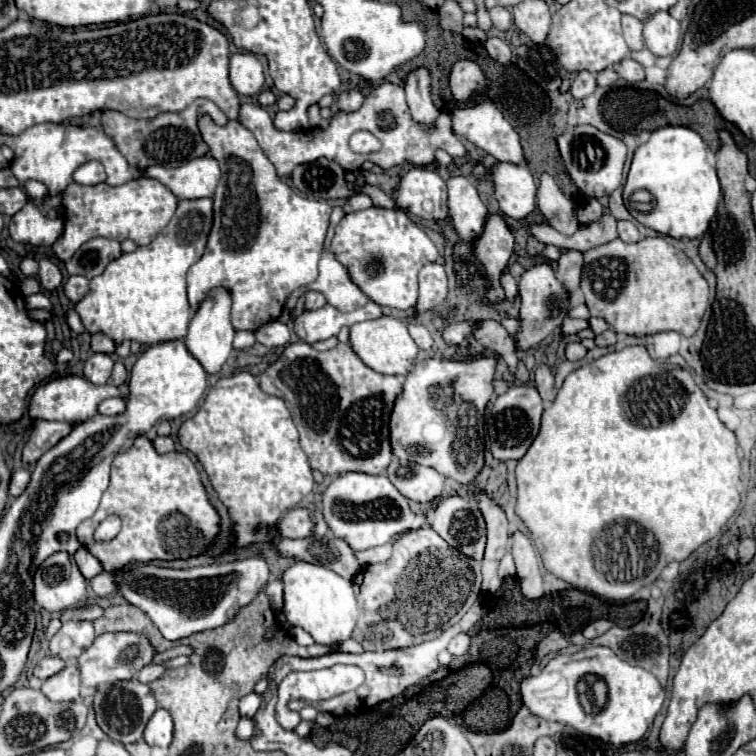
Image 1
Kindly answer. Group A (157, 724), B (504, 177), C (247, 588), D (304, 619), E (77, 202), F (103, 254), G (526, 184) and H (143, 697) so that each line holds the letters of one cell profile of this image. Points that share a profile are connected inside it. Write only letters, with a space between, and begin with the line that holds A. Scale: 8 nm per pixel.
A
B G
C
D
E
F
H

